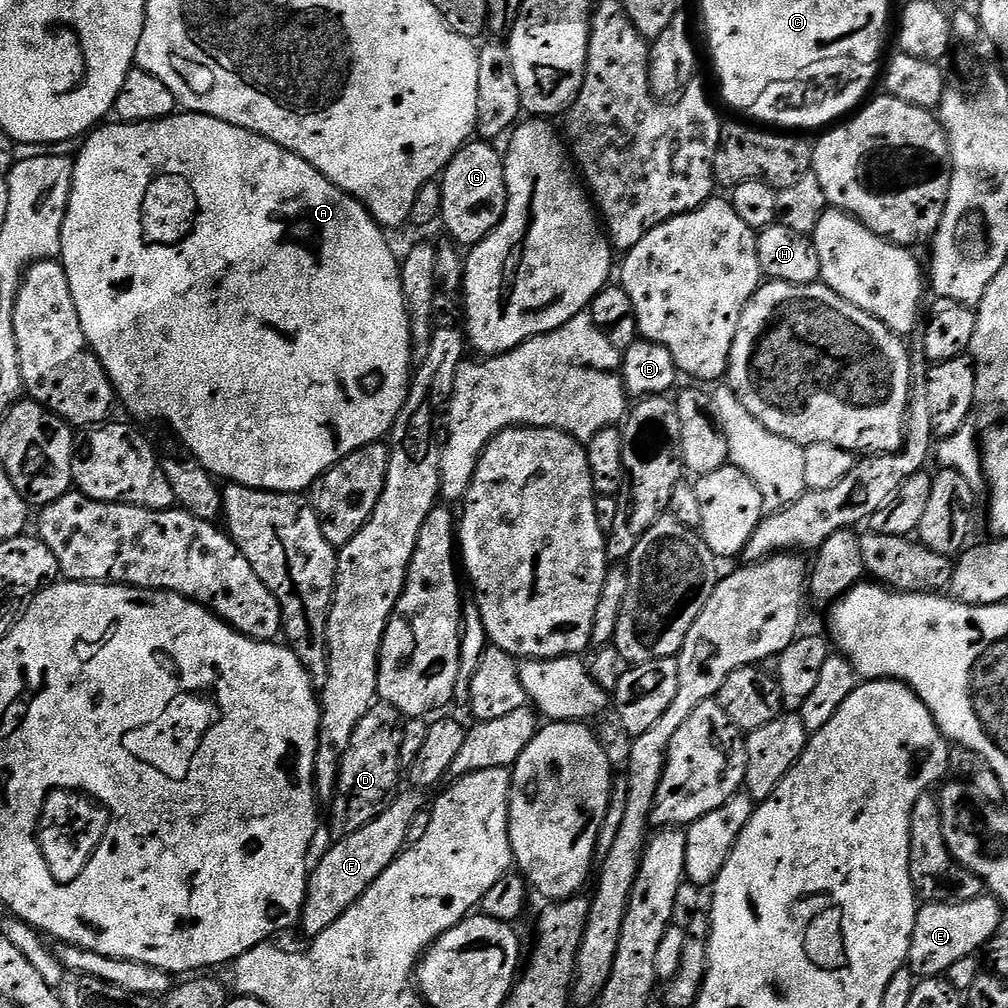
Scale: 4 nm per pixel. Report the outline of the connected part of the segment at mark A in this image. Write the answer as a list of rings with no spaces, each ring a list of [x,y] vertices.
[[[187,110],[177,111],[171,116],[150,122],[125,124],[123,122],[104,122],[95,130],[87,133],[86,139],[79,145],[72,165],[72,193],[66,210],[66,218],[62,222],[62,242],[60,243],[59,261],[64,265],[66,278],[70,282],[70,294],[74,294],[74,306],[78,310],[78,322],[82,322],[82,334],[86,334],[88,344],[96,351],[96,357],[102,362],[106,374],[110,378],[115,395],[140,420],[165,420],[173,428],[181,445],[188,448],[202,462],[207,472],[229,484],[241,484],[243,488],[259,488],[262,492],[298,492],[311,489],[319,476],[329,472],[338,461],[346,458],[354,450],[367,444],[383,441],[389,435],[406,402],[408,381],[414,368],[412,359],[412,327],[408,321],[408,305],[404,303],[402,294],[402,278],[400,277],[400,260],[392,253],[388,245],[385,229],[373,220],[364,205],[353,196],[347,196],[341,188],[334,186],[310,162],[298,158],[290,150],[270,142],[270,138],[262,138],[257,132],[242,130],[238,126],[230,126],[230,122],[222,122],[222,118],[210,118],[206,114],[198,114]]]

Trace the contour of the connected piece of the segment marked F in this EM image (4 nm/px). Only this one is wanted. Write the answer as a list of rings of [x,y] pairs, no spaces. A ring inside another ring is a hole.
[[[401,791],[396,801],[388,807],[370,826],[362,826],[358,834],[341,836],[335,841],[336,845],[321,858],[315,861],[308,878],[308,896],[304,899],[304,911],[300,914],[299,927],[304,928],[305,937],[311,938],[322,934],[326,926],[338,922],[338,918],[362,895],[368,887],[404,851],[408,844],[410,822],[414,822],[414,814],[425,807],[419,791]]]

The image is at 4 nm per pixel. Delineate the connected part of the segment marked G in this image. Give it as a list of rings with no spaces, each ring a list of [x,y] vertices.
[[[469,142],[458,149],[452,161],[444,167],[439,181],[442,190],[440,220],[457,245],[471,246],[482,242],[504,217],[508,205],[504,156],[492,148],[495,147],[488,142]]]

